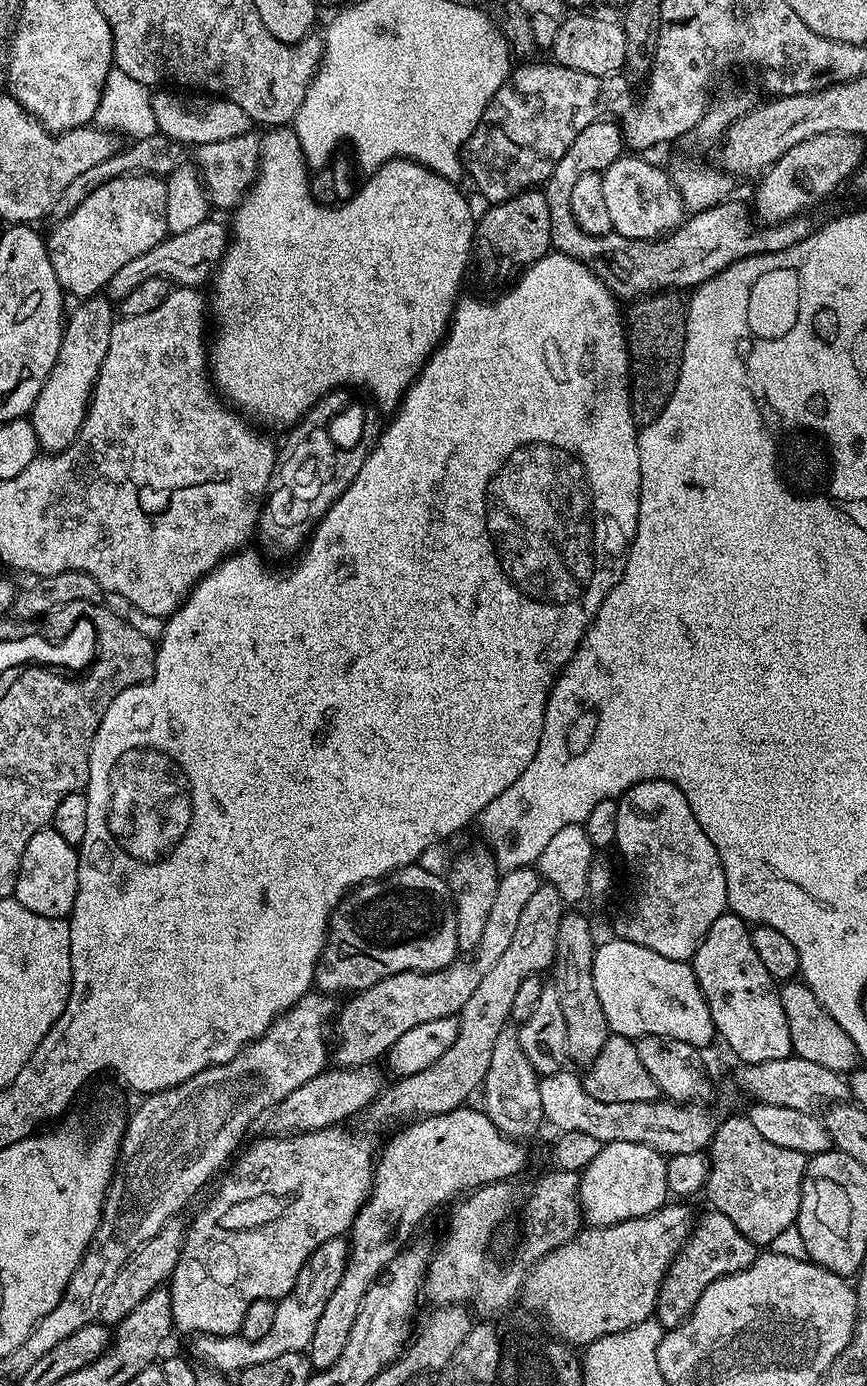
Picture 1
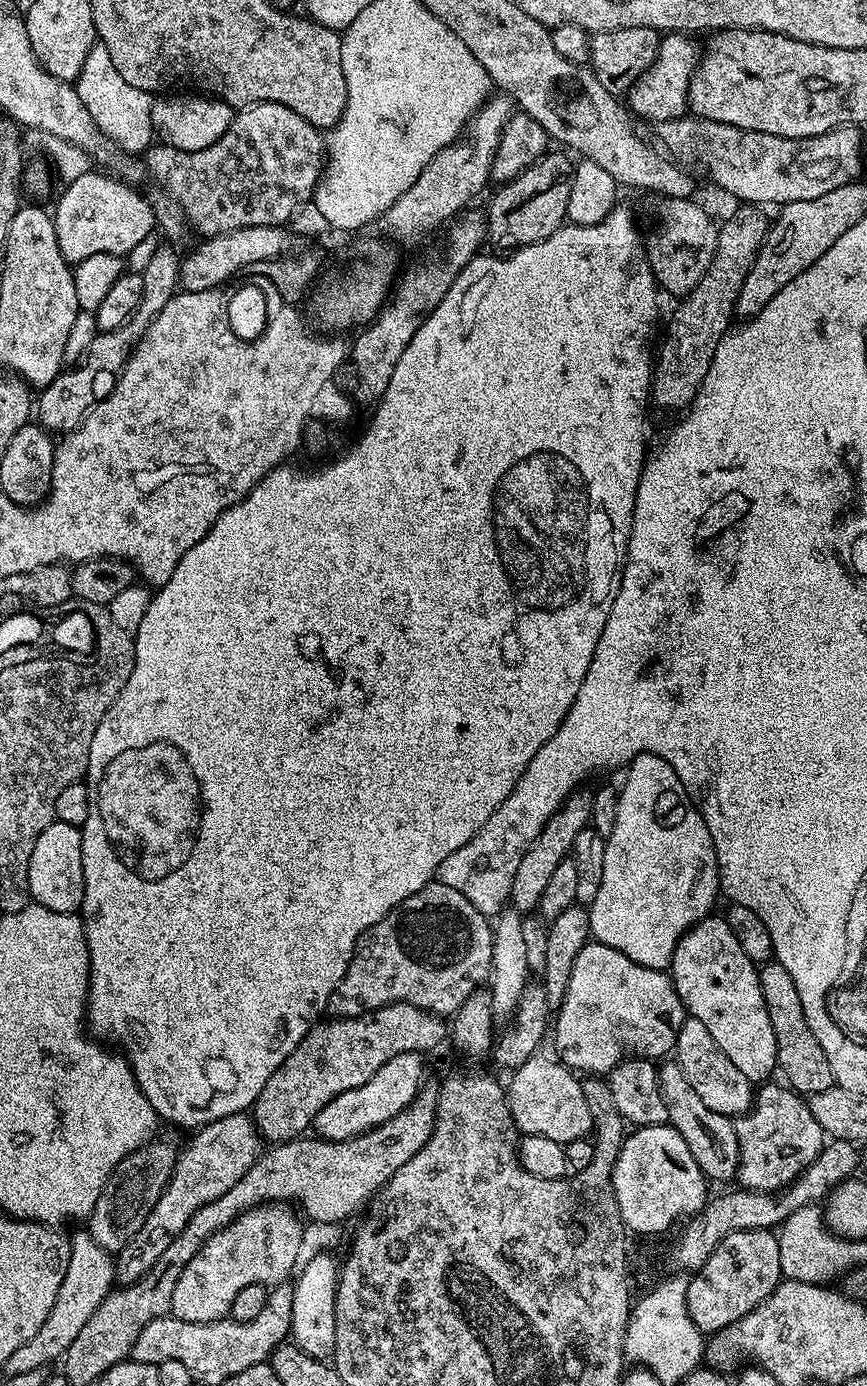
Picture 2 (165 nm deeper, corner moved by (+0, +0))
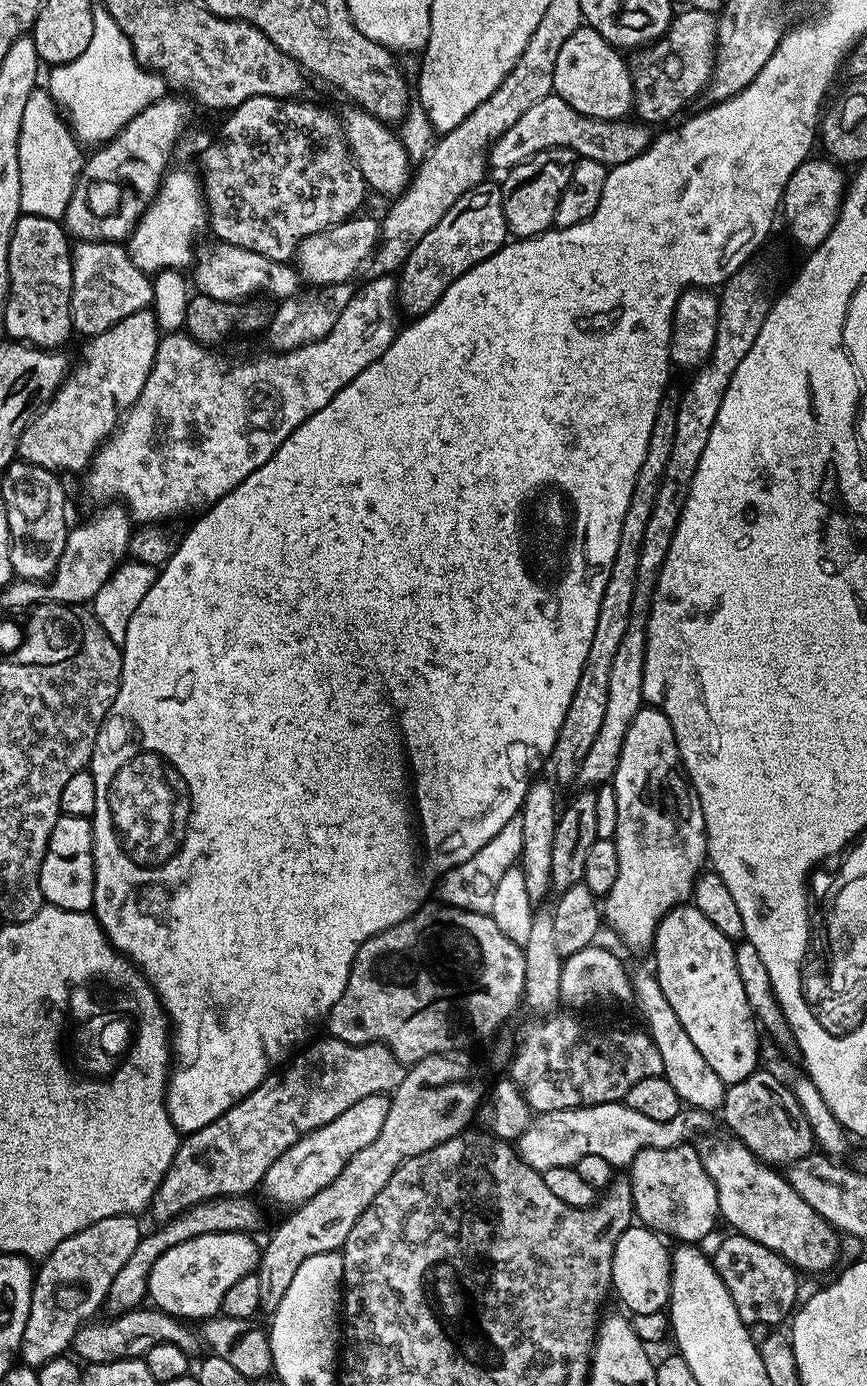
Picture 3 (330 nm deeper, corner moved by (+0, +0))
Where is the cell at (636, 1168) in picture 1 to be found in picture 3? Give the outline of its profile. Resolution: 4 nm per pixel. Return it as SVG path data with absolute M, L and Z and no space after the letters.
M691 1143L670 1146L669 1148L647 1148L633 1158L630 1165L630 1179L632 1182L632 1197L636 1207L634 1216L641 1225L651 1228L665 1237L673 1236L676 1242L696 1244L704 1242L712 1232L716 1220L721 1219L718 1206L718 1190L716 1183L706 1174L702 1166L702 1158L696 1153Z

